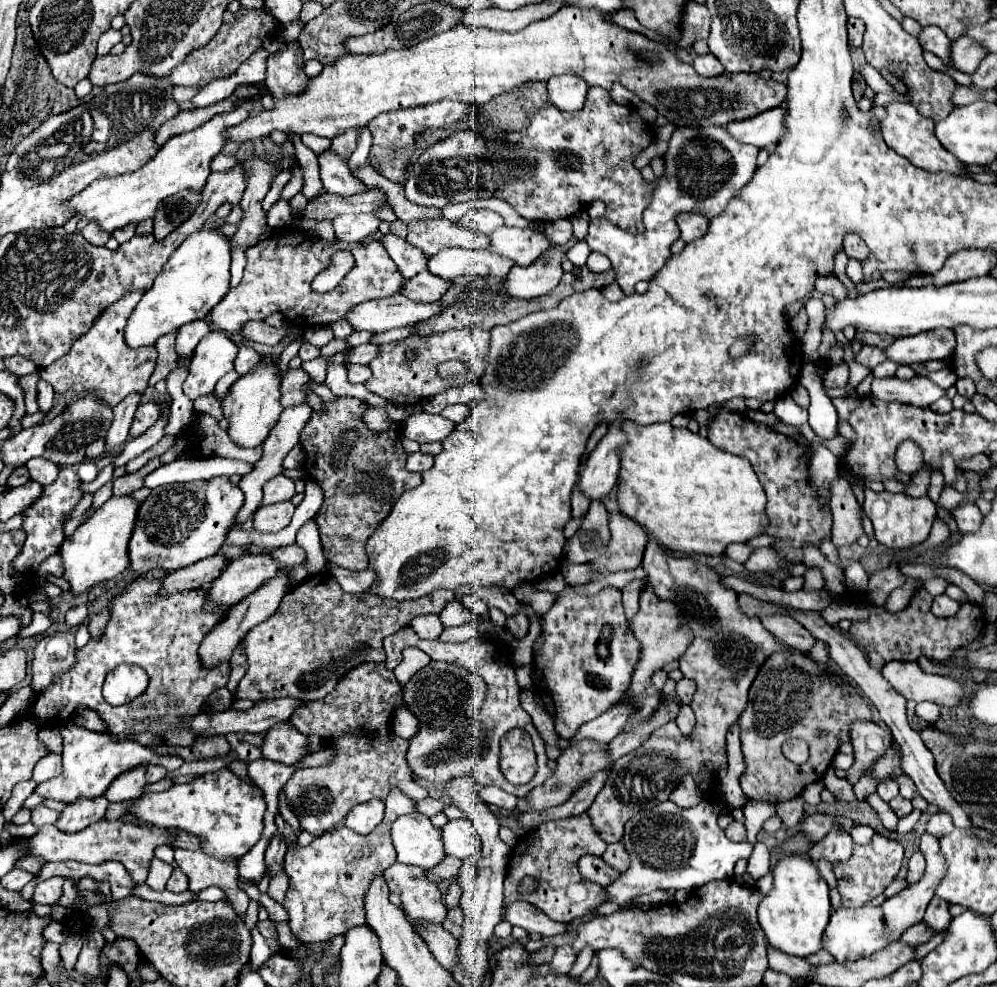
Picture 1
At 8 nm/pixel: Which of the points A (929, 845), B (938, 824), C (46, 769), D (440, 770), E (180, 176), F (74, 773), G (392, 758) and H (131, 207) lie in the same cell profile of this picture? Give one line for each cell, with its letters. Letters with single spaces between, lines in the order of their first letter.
A
B
C
D
E H
F
G

